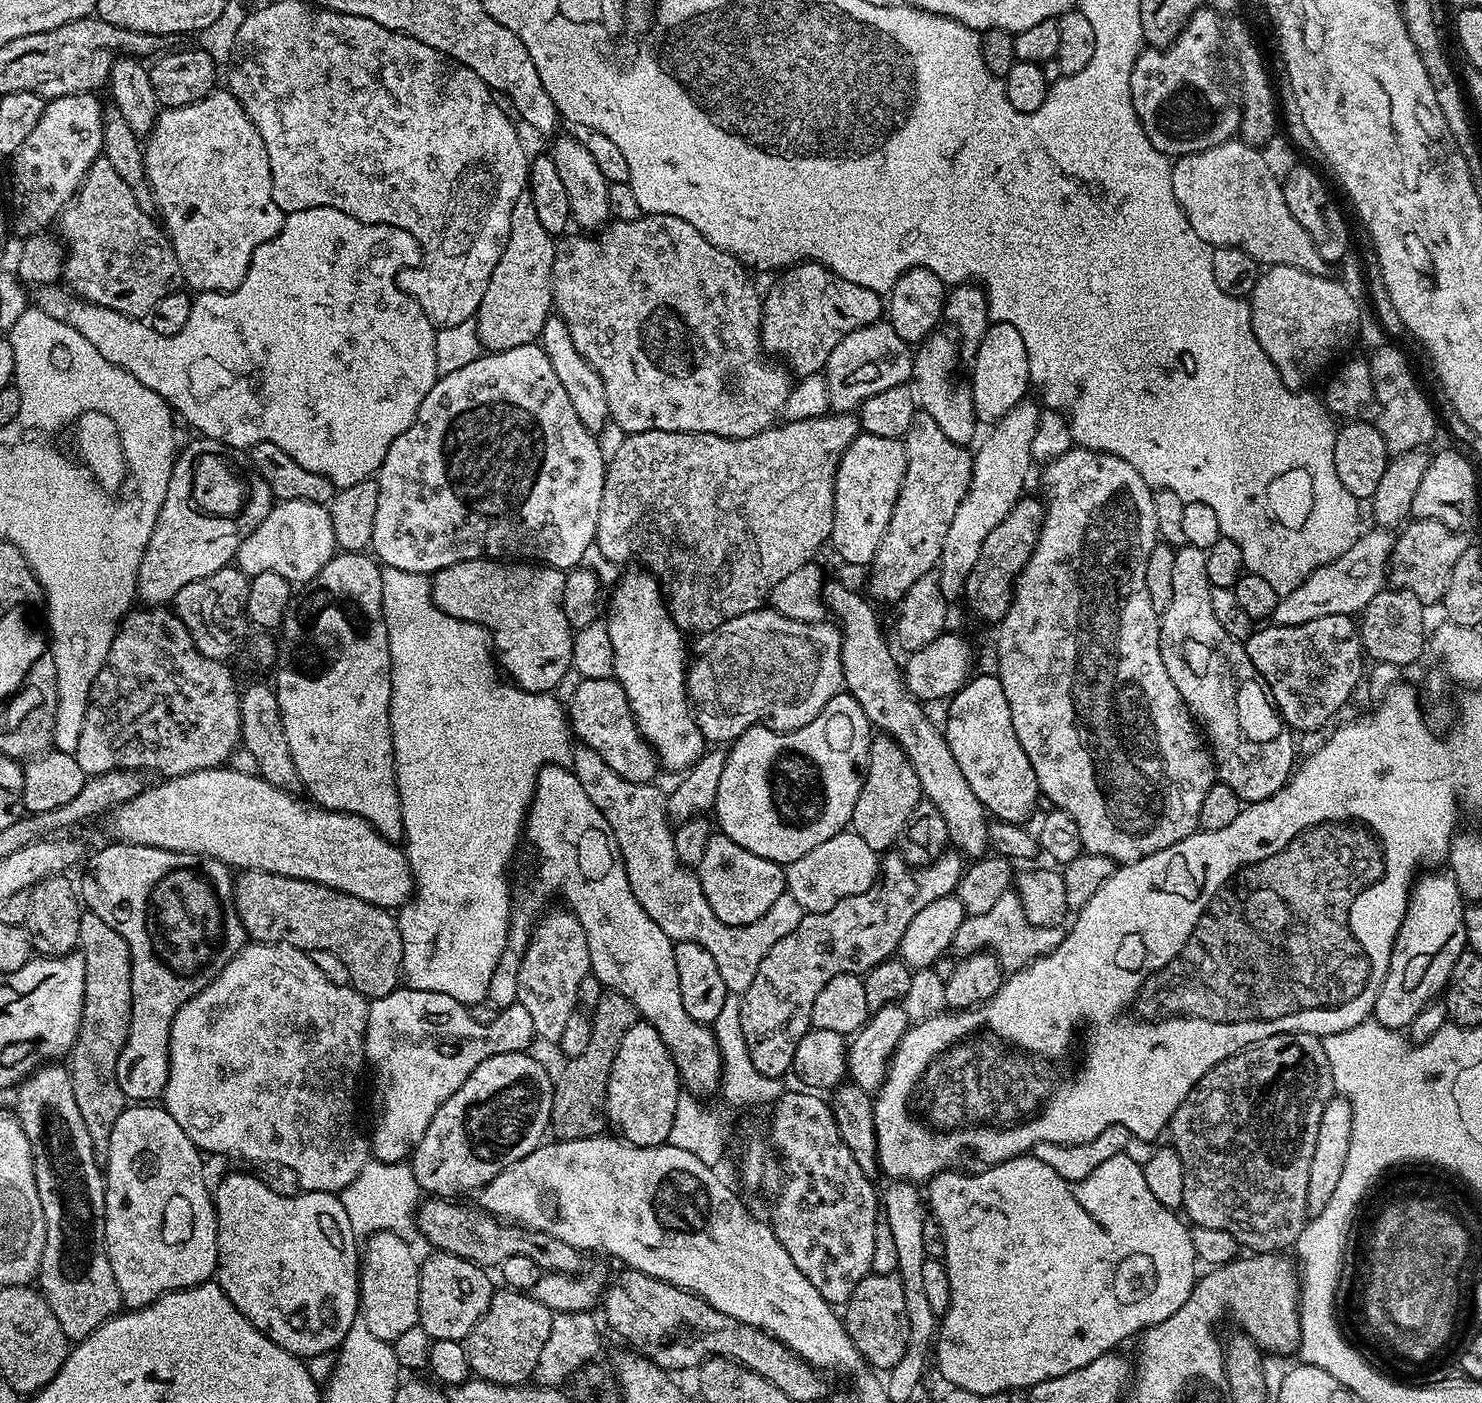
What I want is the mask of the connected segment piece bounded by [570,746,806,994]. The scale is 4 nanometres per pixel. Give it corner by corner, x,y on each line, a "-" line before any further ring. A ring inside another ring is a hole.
583,746
573,747
570,762
578,782
582,782
582,790
586,790
586,798
602,810
606,822
610,822
610,830
616,832
626,878
642,910
662,926
673,942
689,940
706,946
706,950
714,954
718,970
722,970
722,982
726,982
729,993
743,994
750,982
754,982
754,974
758,974
762,958
766,958
773,946
781,938
786,938
790,930
797,928
798,922
802,922
806,914
804,908
798,906
798,901
785,890
774,901
774,906
758,918
758,922
746,926
730,926
722,922
714,910
710,910
699,875
678,858
665,793
660,793
655,783
626,782
626,778
614,774
614,770
610,770
594,750

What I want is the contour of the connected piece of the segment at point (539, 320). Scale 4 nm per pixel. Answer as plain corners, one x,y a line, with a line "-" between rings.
525,190
518,202
514,202
514,211
510,213
510,234
502,258
498,258
494,274
490,274
486,294
482,294
480,308
474,317
476,335
489,353
514,350
539,341
542,326
548,321
553,307
552,267
556,245
553,233
548,232
538,219
534,198

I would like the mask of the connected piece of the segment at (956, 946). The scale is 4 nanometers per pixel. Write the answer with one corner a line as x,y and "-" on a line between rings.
1009,890
994,902
994,906
990,906
990,910
986,910
986,914
965,915
962,926
958,926
958,934
954,934
952,939
951,951
963,958
987,950
995,955
1001,969
1013,973
1027,968
1033,960
1051,954
1065,935
1065,929
1060,926
1034,926
1030,918
1026,918
1026,910
1022,910
1019,895

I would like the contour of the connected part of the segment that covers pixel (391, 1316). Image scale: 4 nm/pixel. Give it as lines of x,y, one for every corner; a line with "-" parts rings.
378,1232
367,1237
368,1252
362,1256
360,1274
360,1312
363,1327
374,1338
396,1340
410,1326
420,1323
418,1290
421,1261
412,1253
412,1244
393,1232

